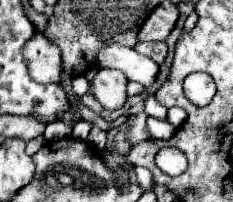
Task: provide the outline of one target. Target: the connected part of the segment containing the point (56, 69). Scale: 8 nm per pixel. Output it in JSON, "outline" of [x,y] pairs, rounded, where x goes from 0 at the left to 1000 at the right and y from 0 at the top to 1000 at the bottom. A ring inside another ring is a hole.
{"outline":[[[146,173],[129,213],[112,213],[112,302],[129,322],[129,371],[163,411],[258,401],[258,243],[215,213],[189,173]]]}

